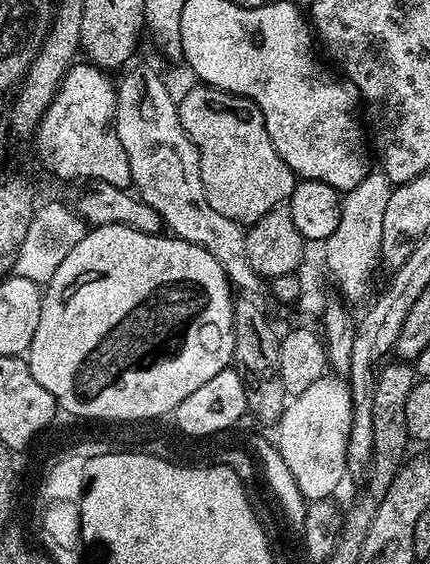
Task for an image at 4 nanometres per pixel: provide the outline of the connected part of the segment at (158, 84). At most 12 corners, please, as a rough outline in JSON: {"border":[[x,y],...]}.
{"border":[[132,55],[115,132],[137,197],[210,251],[233,287],[264,282],[241,223],[210,208],[198,152],[159,74]]}

